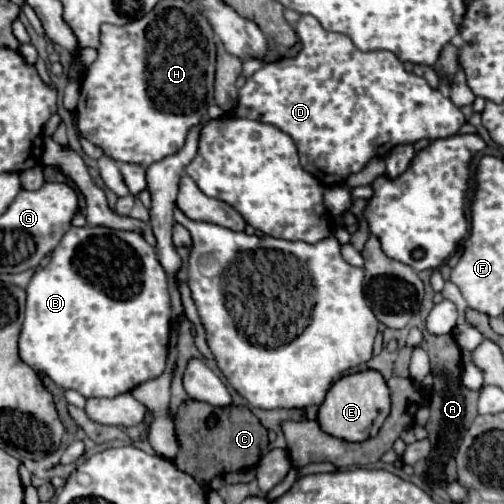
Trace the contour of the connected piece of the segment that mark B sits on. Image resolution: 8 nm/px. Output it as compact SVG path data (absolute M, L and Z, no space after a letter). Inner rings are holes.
M82 226L70 228L60 244L54 248L52 258L46 266L38 268L26 288L28 302L26 302L26 318L20 334L20 358L38 372L46 372L60 388L76 390L86 398L112 398L122 392L130 392L134 386L158 378L164 372L166 356L168 356L168 336L170 336L170 320L172 320L172 306L170 306L170 292L168 292L168 276L162 264L156 258L154 248L138 234L138 232L122 232L112 230L106 226Z

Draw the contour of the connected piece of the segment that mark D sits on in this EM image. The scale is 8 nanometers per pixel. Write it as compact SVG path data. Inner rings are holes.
M302 16L296 24L296 34L302 36L300 42L302 42L302 50L298 52L296 58L286 58L286 60L278 60L278 62L272 62L272 64L264 64L264 68L260 68L254 76L250 76L246 80L246 84L238 90L240 98L238 98L238 108L234 112L234 116L240 116L240 118L252 118L252 120L258 120L258 122L266 122L266 124L272 124L276 126L278 130L282 130L284 134L288 134L296 148L298 148L298 154L300 154L300 164L306 172L310 172L316 180L320 180L324 186L332 186L332 184L338 184L338 182L344 182L344 178L348 178L350 172L360 172L364 168L364 164L374 158L374 156L380 156L384 158L394 146L398 144L408 144L408 142L418 142L422 138L428 138L428 140L434 140L434 138L444 138L444 136L452 136L460 130L460 126L466 122L464 120L464 114L460 112L460 108L456 108L452 104L452 100L448 96L444 96L440 90L432 90L428 86L428 82L412 72L406 72L404 70L404 64L392 54L392 52L386 52L386 50L378 50L378 52L360 52L352 40L344 34L336 34L336 32L328 32L320 26L320 22L314 18L314 16Z

